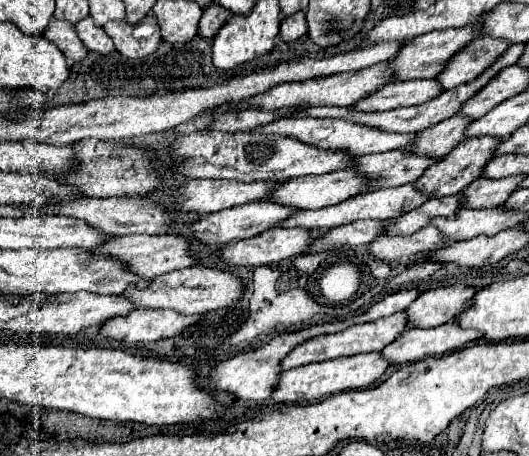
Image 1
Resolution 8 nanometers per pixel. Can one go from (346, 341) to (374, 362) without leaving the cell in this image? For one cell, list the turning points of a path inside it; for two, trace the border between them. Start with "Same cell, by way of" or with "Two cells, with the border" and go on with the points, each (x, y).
Two cells, with the border (283, 370), (295, 369), (310, 363), (319, 363), (320, 361), (362, 353), (382, 352)

